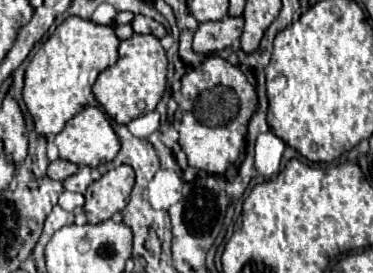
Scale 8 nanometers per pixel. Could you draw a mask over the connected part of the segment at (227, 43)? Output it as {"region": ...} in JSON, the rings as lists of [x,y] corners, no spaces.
{"region":[[[226,16],[218,22],[204,22],[194,32],[194,52],[200,54],[216,54],[224,48],[230,48],[234,42],[238,42],[242,34],[244,18]]]}

